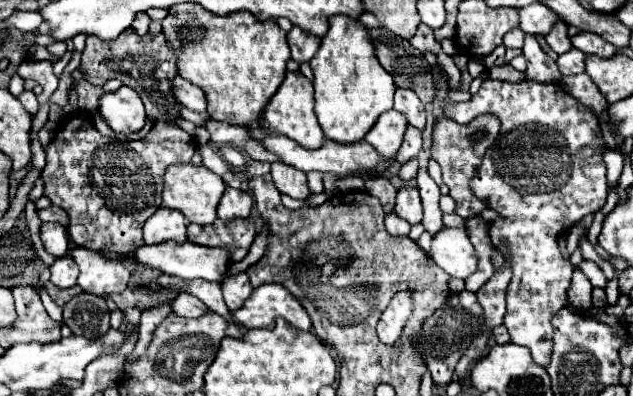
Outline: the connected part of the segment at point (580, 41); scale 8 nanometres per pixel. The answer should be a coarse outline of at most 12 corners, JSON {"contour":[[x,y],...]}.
{"contour":[[581,31],[571,37],[585,55],[613,57],[617,51],[595,33]]}

